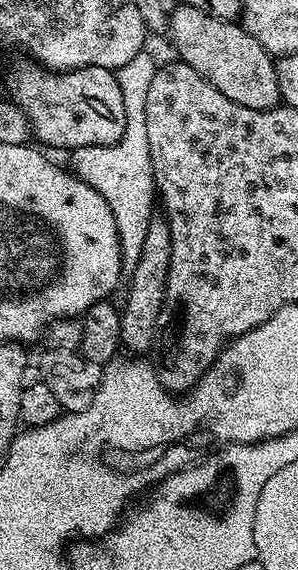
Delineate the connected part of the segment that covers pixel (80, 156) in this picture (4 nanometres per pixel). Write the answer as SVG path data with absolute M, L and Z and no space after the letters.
M144 52L133 56L133 60L129 60L129 64L125 64L117 72L121 84L121 100L125 100L127 117L121 140L111 146L82 146L70 155L70 165L75 177L105 196L117 224L119 247L124 263L127 264L135 263L137 256L141 256L145 231L149 228L151 215L157 210L155 177L149 156L149 131L145 129L145 99L149 97L149 84L157 69L157 62L149 54Z

